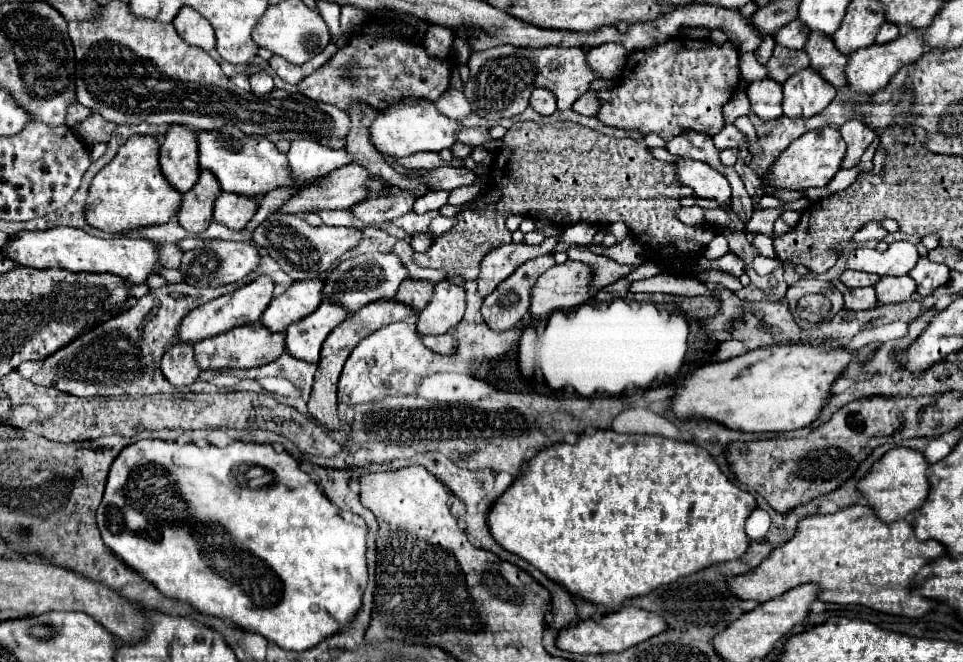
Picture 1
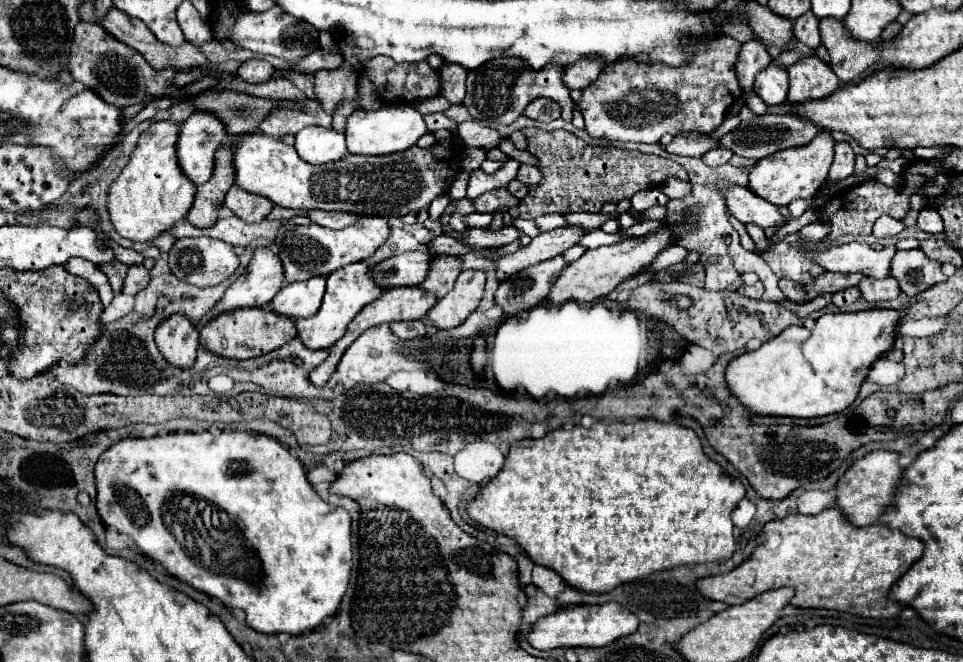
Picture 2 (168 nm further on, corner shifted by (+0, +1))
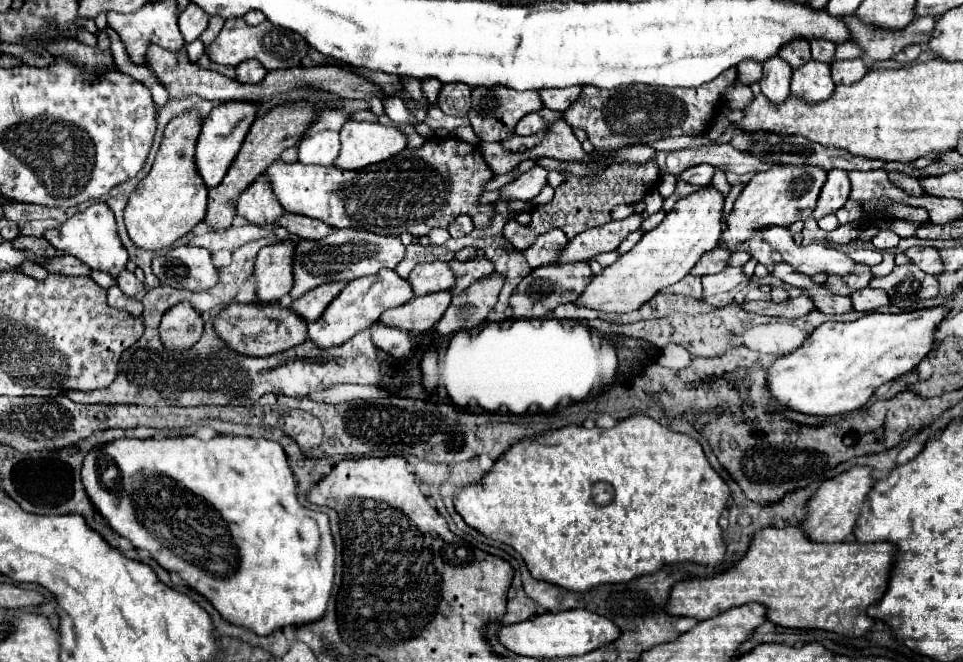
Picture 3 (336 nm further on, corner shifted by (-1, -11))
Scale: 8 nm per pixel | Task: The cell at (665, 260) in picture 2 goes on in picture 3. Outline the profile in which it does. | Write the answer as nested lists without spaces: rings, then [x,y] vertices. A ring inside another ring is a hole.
[[[717,247],[717,249],[713,249],[711,253],[705,253],[699,259],[699,263],[693,267],[691,273],[699,275],[699,277],[711,275],[711,273],[721,273],[721,271],[725,271],[729,267],[729,259],[731,259],[731,251]]]

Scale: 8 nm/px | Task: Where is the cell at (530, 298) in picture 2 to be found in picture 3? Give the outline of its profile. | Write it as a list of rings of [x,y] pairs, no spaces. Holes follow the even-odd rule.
[[[561,263],[541,269],[533,269],[511,295],[511,311],[515,319],[545,319],[561,303],[575,303],[585,291],[587,283],[593,279],[589,263]]]

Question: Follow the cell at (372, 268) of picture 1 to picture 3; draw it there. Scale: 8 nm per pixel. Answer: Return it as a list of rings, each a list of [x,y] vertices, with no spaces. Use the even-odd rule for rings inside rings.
[[[431,261],[421,263],[409,275],[409,283],[413,285],[415,295],[431,295],[437,291],[445,291],[455,287],[455,275],[447,261]]]

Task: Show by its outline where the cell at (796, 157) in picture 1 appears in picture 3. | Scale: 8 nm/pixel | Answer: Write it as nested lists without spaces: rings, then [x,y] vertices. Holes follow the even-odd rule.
[[[775,165],[769,171],[755,173],[737,197],[731,213],[725,219],[725,229],[719,237],[719,247],[733,249],[753,237],[753,231],[761,231],[773,225],[789,227],[795,221],[805,221],[811,217],[819,191],[827,179],[827,171],[821,167],[807,165]]]

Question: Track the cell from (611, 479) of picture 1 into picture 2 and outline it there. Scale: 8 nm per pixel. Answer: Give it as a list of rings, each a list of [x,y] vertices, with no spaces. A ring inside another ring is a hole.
[[[642,419],[634,423],[596,421],[590,429],[576,425],[568,431],[566,429],[550,431],[542,439],[524,439],[522,443],[514,443],[514,447],[510,449],[510,455],[506,455],[506,463],[502,471],[480,489],[478,497],[468,505],[468,513],[474,521],[482,523],[484,527],[518,541],[518,545],[530,555],[530,559],[536,565],[544,565],[556,571],[574,589],[586,591],[586,593],[608,593],[622,583],[630,583],[634,579],[642,579],[658,571],[674,569],[678,565],[696,565],[696,563],[728,559],[736,551],[732,511],[738,507],[740,499],[744,497],[746,497],[744,485],[738,479],[730,479],[728,475],[724,475],[720,465],[704,455],[700,439],[692,429],[686,429],[674,423],[660,423],[656,419]]]

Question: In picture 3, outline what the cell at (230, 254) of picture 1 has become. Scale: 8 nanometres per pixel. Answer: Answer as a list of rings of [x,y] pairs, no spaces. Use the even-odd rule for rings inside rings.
[[[175,247],[153,257],[151,269],[161,285],[205,291],[217,283],[217,269],[211,263],[211,253],[203,247]]]

